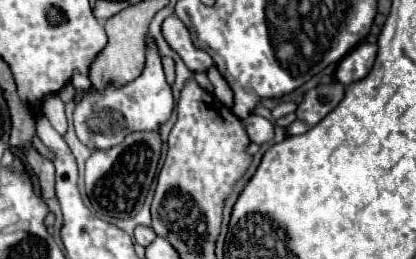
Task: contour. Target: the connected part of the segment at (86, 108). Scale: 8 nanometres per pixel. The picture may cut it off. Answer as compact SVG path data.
M147 36L147 64L145 64L143 74L121 88L109 86L103 94L95 90L85 92L81 102L75 108L73 124L75 124L75 132L81 142L85 142L91 148L105 150L105 148L119 144L131 132L159 130L159 126L169 120L171 112L173 112L173 92L165 80L157 42L155 38Z

